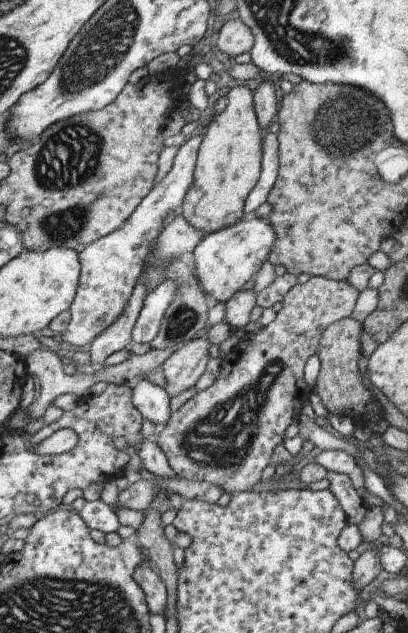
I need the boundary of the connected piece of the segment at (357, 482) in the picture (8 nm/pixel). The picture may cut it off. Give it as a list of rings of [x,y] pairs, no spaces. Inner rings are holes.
[[[322,450],[315,453],[316,463],[323,465],[328,472],[348,475],[357,493],[365,501],[363,495],[365,495],[367,489],[364,469],[356,462],[352,455],[343,450]]]

